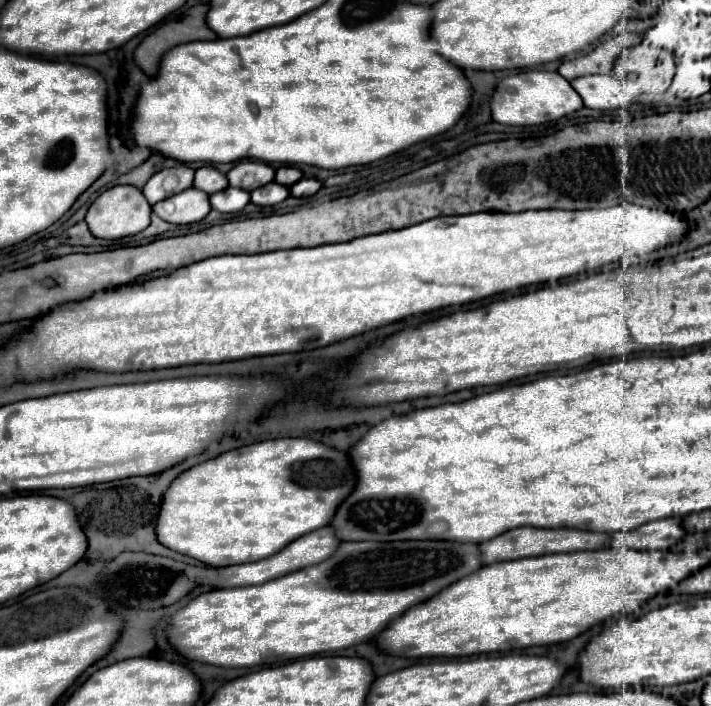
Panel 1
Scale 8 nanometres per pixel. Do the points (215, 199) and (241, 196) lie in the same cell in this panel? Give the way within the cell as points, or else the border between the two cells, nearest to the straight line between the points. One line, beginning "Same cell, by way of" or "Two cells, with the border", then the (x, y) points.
Same cell, by way of (223, 207)

